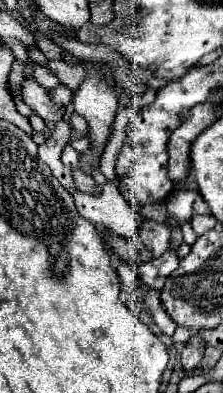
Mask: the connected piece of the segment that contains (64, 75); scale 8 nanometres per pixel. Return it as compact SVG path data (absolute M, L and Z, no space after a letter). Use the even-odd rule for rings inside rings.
M49 60L47 70L59 78L59 82L71 90L77 90L79 84L83 82L83 78L87 78L89 70L83 64L69 64L69 62L61 62L61 60Z

